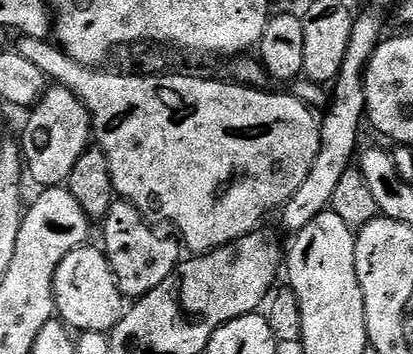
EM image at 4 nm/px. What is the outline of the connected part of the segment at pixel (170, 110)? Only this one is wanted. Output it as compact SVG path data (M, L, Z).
M25 36L18 38L19 45L17 51L29 63L37 63L37 71L41 71L47 77L48 82L56 86L63 86L72 92L73 95L88 109L93 127L93 141L98 148L105 151L105 159L109 159L109 171L111 172L111 182L116 194L124 202L130 203L144 214L156 213L159 217L164 217L167 221L175 224L178 240L184 246L187 245L195 255L211 253L222 245L230 245L232 241L241 239L249 233L256 232L263 221L266 213L278 210L287 204L287 201L305 183L309 171L319 154L319 131L320 122L315 121L312 106L304 101L298 101L290 92L271 93L267 89L252 89L250 85L241 85L227 81L206 81L203 77L167 77L168 75L131 75L126 77L123 73L103 73L102 68L82 65L74 61L64 49L50 40L29 39Z

